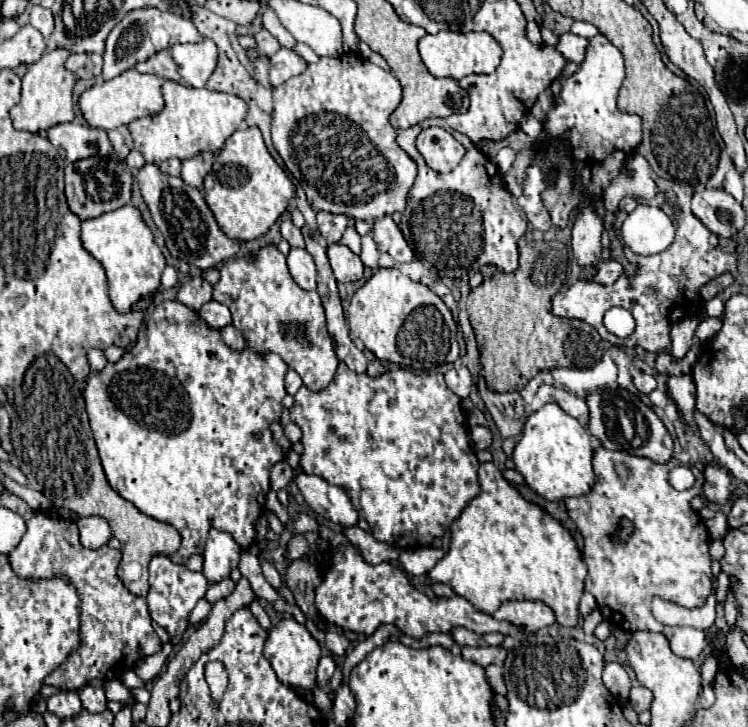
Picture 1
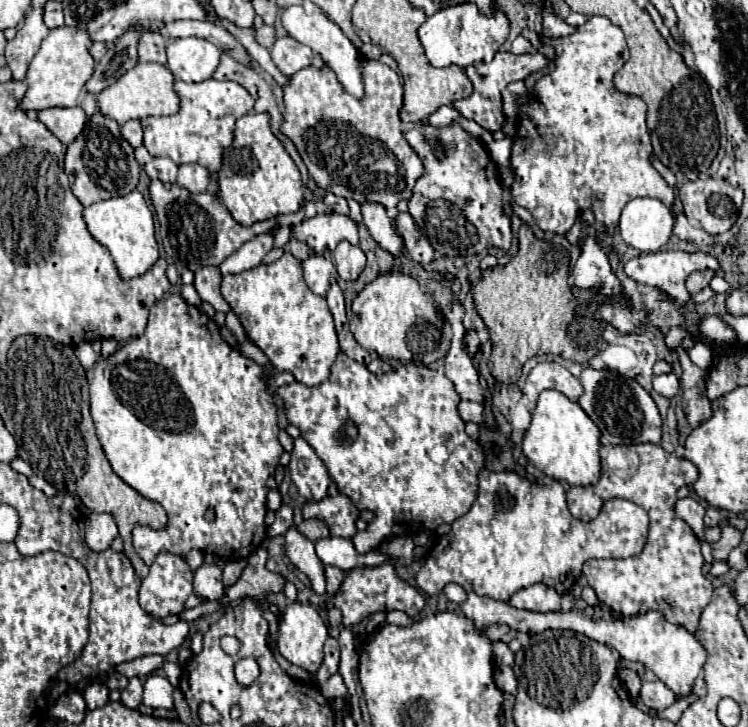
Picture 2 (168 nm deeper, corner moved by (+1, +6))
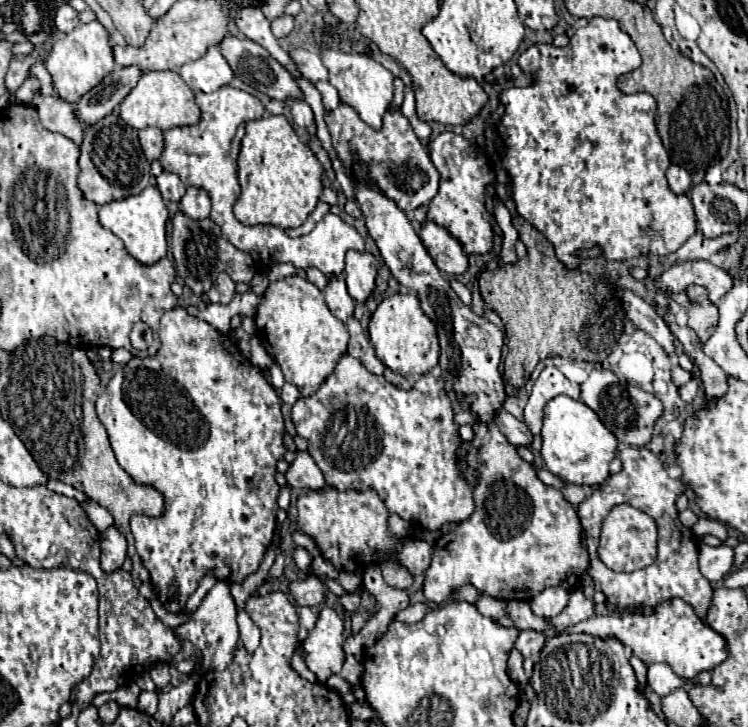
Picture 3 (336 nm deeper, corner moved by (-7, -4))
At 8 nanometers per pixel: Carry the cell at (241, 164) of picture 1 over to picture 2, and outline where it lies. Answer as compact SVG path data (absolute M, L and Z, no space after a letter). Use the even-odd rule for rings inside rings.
M246 114L236 120L234 142L222 154L218 198L240 226L252 226L280 214L298 212L302 200L300 172L280 140L272 134L268 114Z

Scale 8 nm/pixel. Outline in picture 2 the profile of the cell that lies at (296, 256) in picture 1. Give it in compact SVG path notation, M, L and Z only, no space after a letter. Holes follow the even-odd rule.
M310 254L306 262L302 262L302 272L308 288L320 296L326 294L332 278L334 278L334 266L330 260L326 260L320 254Z

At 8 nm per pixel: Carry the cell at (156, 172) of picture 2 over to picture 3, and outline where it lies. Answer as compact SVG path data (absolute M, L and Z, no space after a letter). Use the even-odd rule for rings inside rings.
M162 172L162 174L156 178L156 184L158 184L158 190L162 192L162 198L164 198L164 200L180 202L180 198L182 198L184 192L186 192L186 186L182 184L182 180L180 180L176 174L170 174L170 172Z

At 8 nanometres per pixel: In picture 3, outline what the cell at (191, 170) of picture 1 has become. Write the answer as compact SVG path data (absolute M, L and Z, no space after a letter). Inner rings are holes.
M188 188L180 200L180 212L190 220L206 220L210 216L210 198L200 188Z

